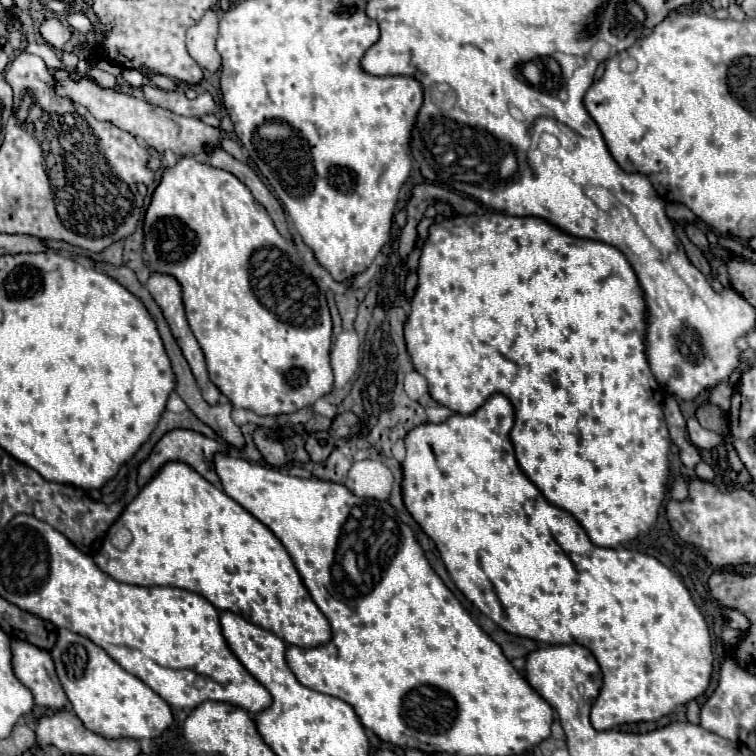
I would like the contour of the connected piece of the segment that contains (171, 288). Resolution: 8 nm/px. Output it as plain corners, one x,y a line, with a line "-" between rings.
154,273
154,275
150,275
150,279
148,279
148,283
146,283
146,289
150,291
150,295
154,297
154,301
156,301
158,307
162,309
162,313
164,313
168,325
170,325
170,331
172,331
174,339
178,341
178,345
180,345
180,349
182,349
182,353
184,353
184,357
186,357
186,361
188,361
188,365
190,365
190,369
192,369
192,373
194,373
194,377
196,377
196,381
198,381
198,387
200,387
200,391
202,391
204,401
206,401
208,405
216,405
216,403
218,403
218,397
220,397
220,391
218,391
218,387
210,381
208,371
206,371
204,353
202,353
202,349
200,349
196,337
192,335
190,327
188,327
188,321
186,321
186,315
184,315
184,305
182,305
182,289
180,289
180,283
178,283
174,277
170,277
170,275
158,275
158,273

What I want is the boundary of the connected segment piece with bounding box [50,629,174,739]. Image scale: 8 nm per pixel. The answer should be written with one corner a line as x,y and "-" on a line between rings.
68,629
58,631
58,641
50,651
62,689
72,703
74,713
86,729
106,739
154,739
160,737
174,721
170,705
154,693
136,675
124,671
102,647

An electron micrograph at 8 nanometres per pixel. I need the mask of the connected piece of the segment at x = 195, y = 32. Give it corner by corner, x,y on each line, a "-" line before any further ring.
206,11
198,25
192,25
186,35
188,53
200,66
216,73
221,66
221,57
216,50
218,37
218,15
216,11

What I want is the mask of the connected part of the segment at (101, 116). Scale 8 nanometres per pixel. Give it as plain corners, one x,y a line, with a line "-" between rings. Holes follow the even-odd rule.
80,59
74,71
70,71
70,69
48,69
50,75
56,81
54,91
60,97
66,97
66,99
70,99
74,103
84,105
98,121
110,121
116,127
132,133
138,141
144,141
146,147
152,147
158,153
164,153
166,149
172,149
174,153
192,153
192,155
196,155
196,153
202,153
204,143
210,143
210,145
218,143
218,139
220,139
218,129
202,123
196,117
182,117
182,115
172,113
170,109
150,105
144,99
136,99
136,97
126,95
122,91
102,87
90,75
90,69
92,69
92,65
86,59
-
72,75
78,75
78,79
74,79

